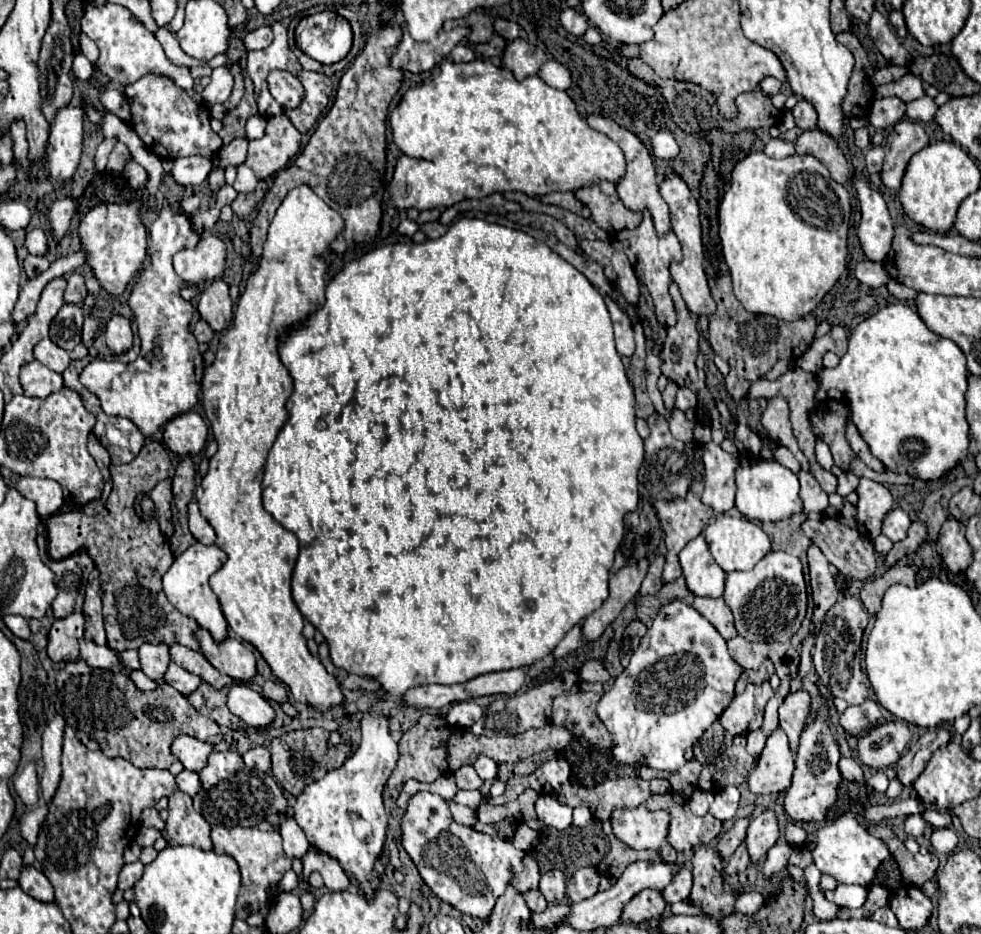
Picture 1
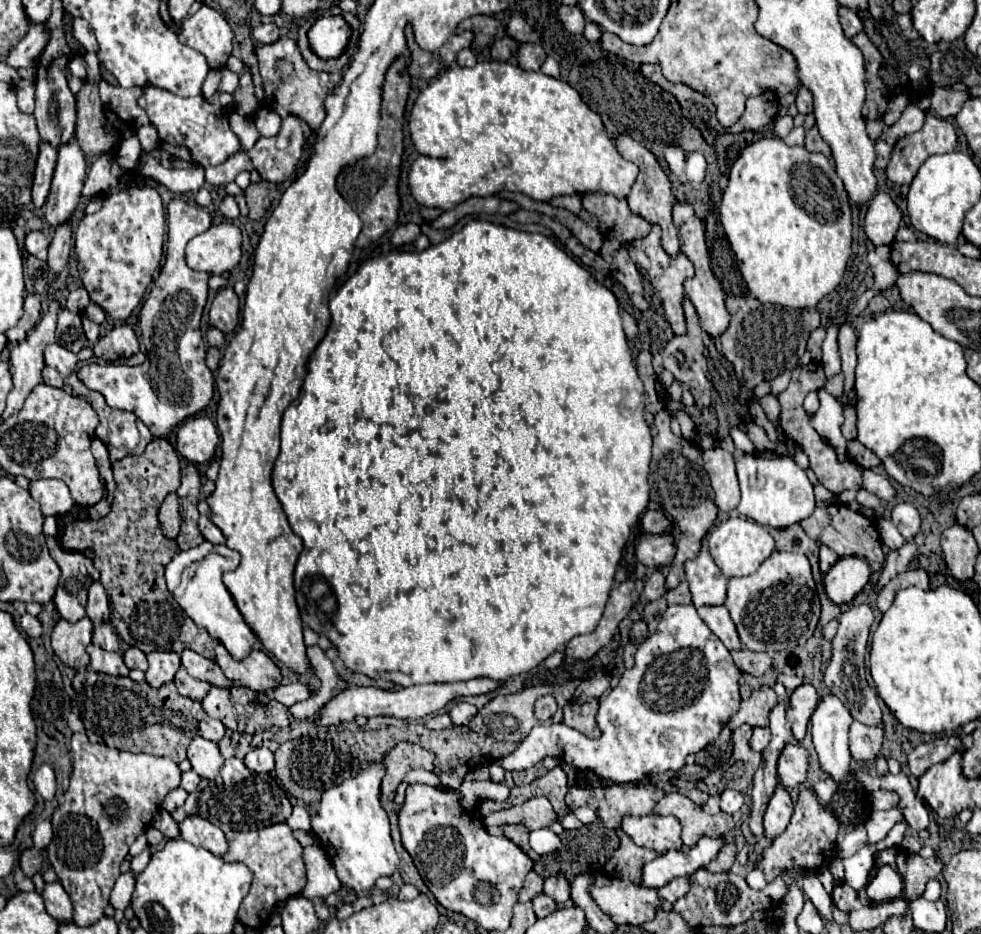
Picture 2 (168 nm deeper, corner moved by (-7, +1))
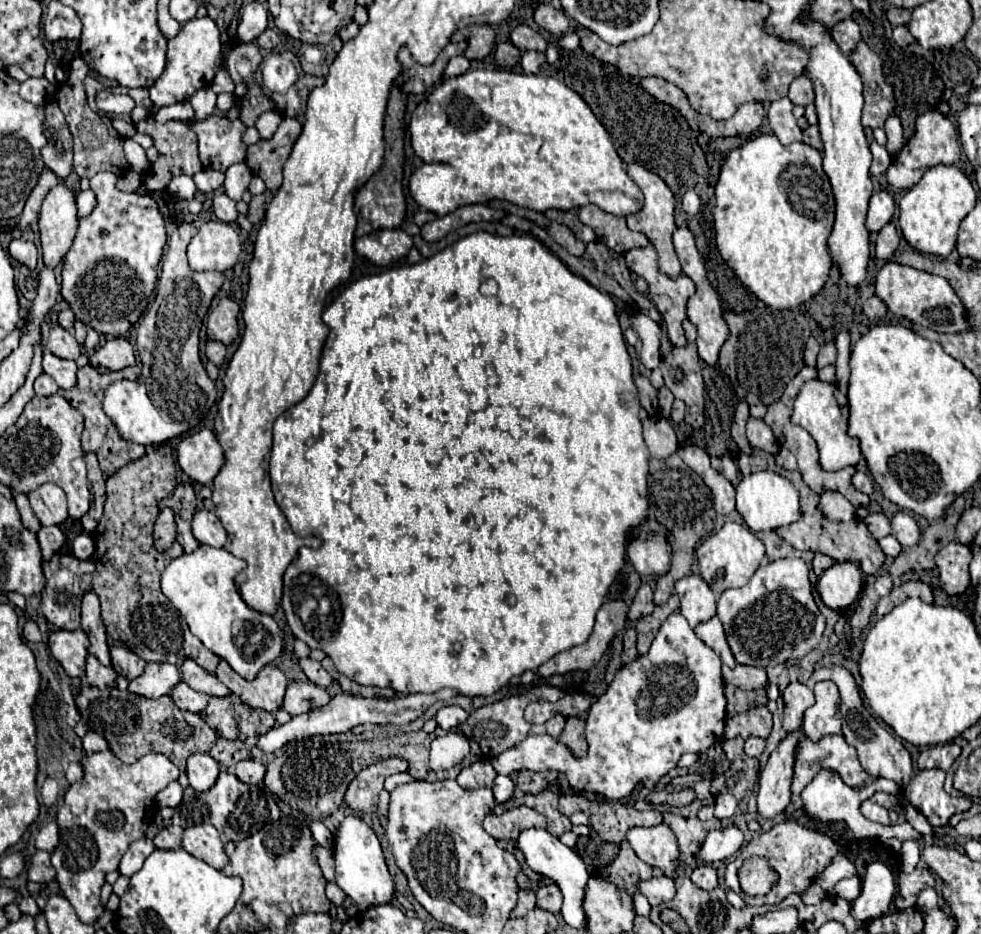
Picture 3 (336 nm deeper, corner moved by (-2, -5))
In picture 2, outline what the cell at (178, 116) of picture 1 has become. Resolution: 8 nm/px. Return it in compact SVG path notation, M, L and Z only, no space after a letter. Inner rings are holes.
M148 86L144 96L138 98L138 104L146 110L150 122L158 128L162 142L180 144L180 146L190 148L194 162L198 162L204 168L226 162L230 156L234 156L242 148L238 136L230 130L228 114L222 108L212 106L202 96L182 98L182 96L176 96L168 90Z

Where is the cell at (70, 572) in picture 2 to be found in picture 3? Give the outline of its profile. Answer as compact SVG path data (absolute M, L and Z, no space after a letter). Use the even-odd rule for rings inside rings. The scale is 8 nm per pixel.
M55 554L51 560L43 562L43 572L47 578L47 586L43 590L41 610L45 618L63 630L77 630L81 620L81 598L91 590L91 576L95 572L95 564L91 560L79 560L69 554Z

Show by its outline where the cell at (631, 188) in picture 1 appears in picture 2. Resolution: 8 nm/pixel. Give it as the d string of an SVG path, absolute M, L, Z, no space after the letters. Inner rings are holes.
M630 136L618 138L618 140L616 140L616 148L618 148L618 152L620 152L626 160L638 164L638 168L640 168L638 180L636 180L636 184L632 186L632 192L630 192L630 196L628 196L628 206L630 206L630 210L632 210L636 216L642 216L644 220L648 220L650 224L658 224L658 226L662 228L662 248L664 248L670 256L678 256L678 252L680 252L680 242L678 242L676 228L674 228L674 224L672 224L672 206L674 206L676 198L674 198L674 194L672 194L672 184L670 184L668 176L666 176L664 170L658 166L658 160L654 158L654 154L652 154L650 150L646 150L640 142L632 140Z

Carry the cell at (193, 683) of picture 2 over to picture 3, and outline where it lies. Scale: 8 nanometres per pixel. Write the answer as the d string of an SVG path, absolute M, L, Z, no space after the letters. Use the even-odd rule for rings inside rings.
M183 680L173 688L171 698L173 698L173 702L175 702L179 708L191 710L191 712L197 712L197 714L199 714L199 712L207 706L207 702L209 702L209 696L207 696L207 694L189 688Z

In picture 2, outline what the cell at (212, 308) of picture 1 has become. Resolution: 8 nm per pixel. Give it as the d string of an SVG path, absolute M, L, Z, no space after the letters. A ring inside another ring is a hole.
M226 286L216 294L210 306L210 324L228 334L238 326L238 312L240 312L240 300L232 290L232 286Z

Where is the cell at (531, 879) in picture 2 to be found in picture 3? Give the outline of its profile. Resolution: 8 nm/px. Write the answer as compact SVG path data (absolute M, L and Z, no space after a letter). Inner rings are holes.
M519 890L519 902L513 910L513 916L525 916L531 908L535 908L535 892L533 890Z

